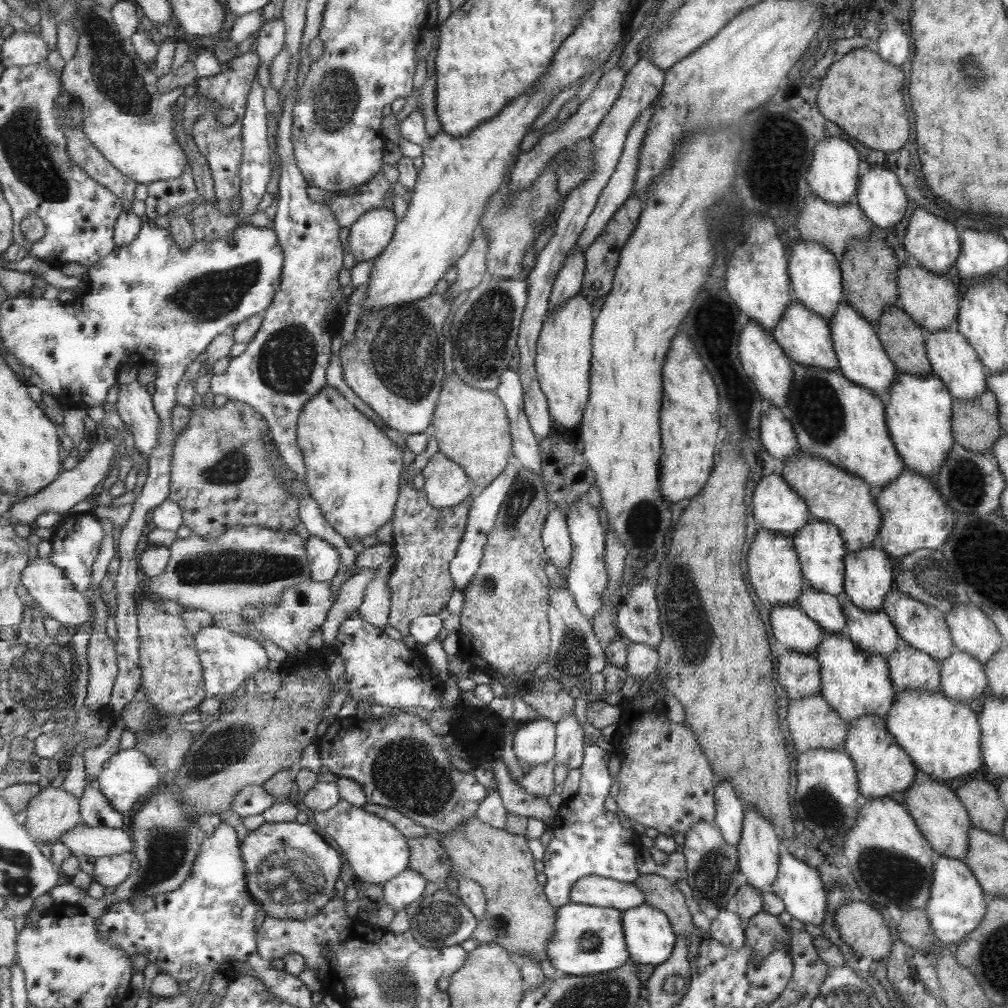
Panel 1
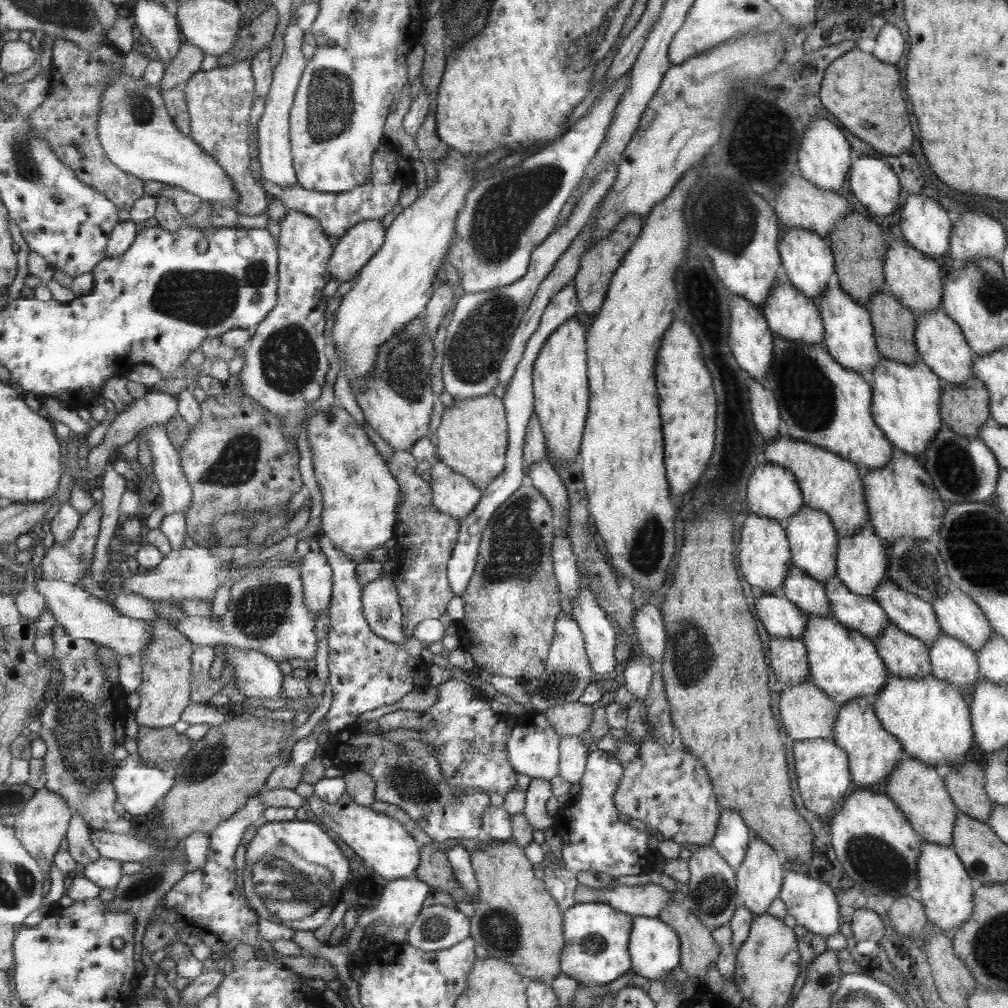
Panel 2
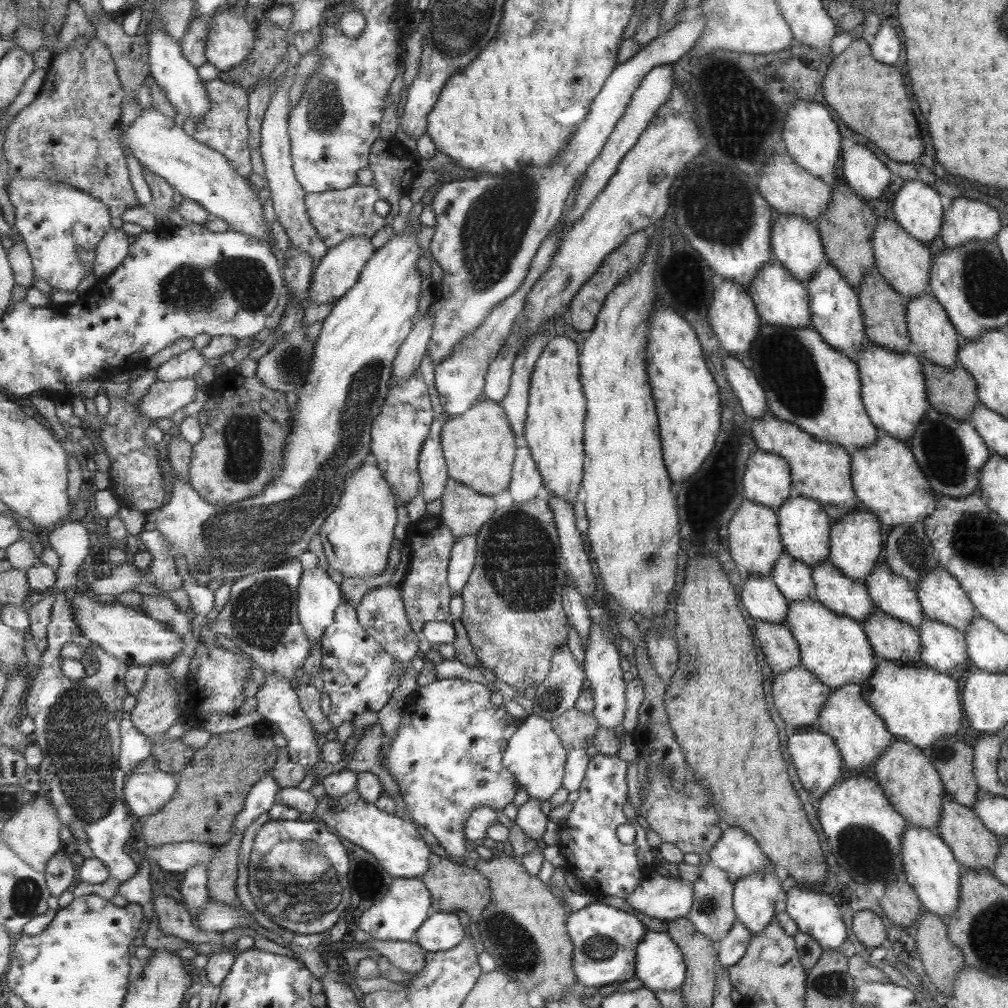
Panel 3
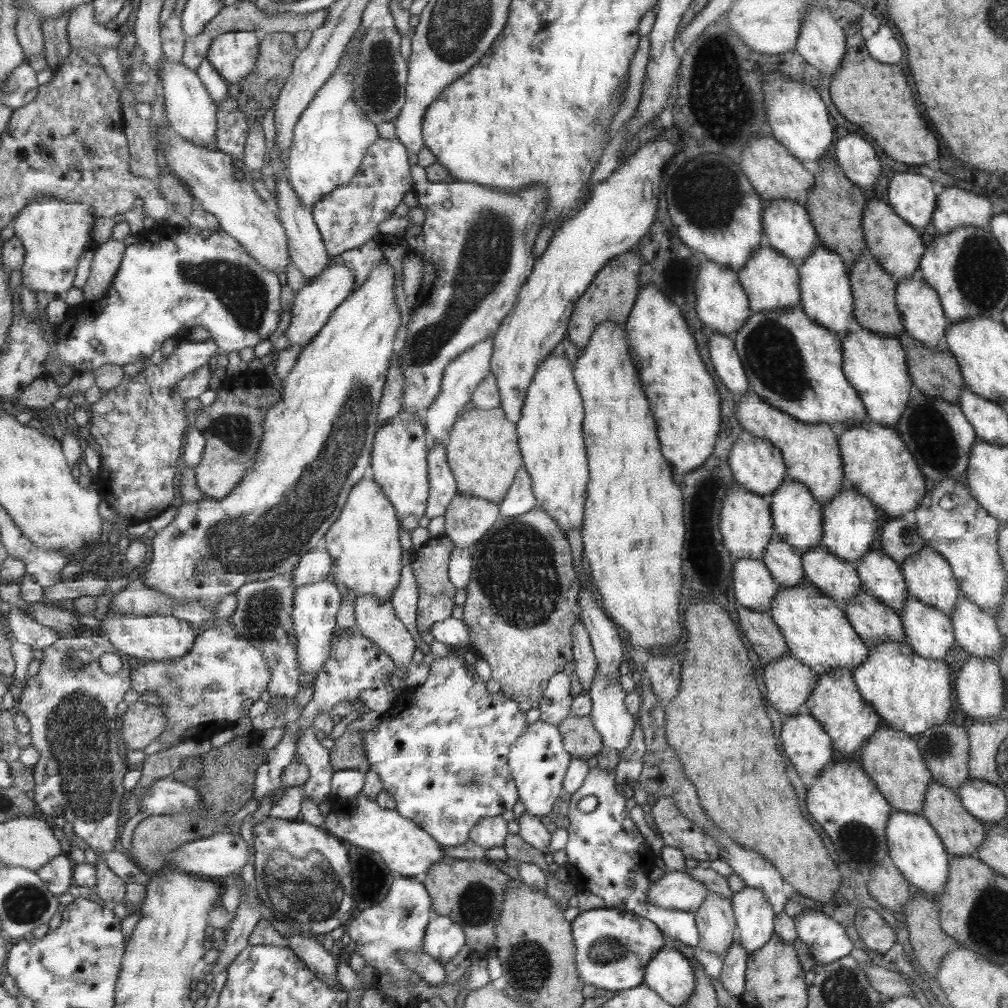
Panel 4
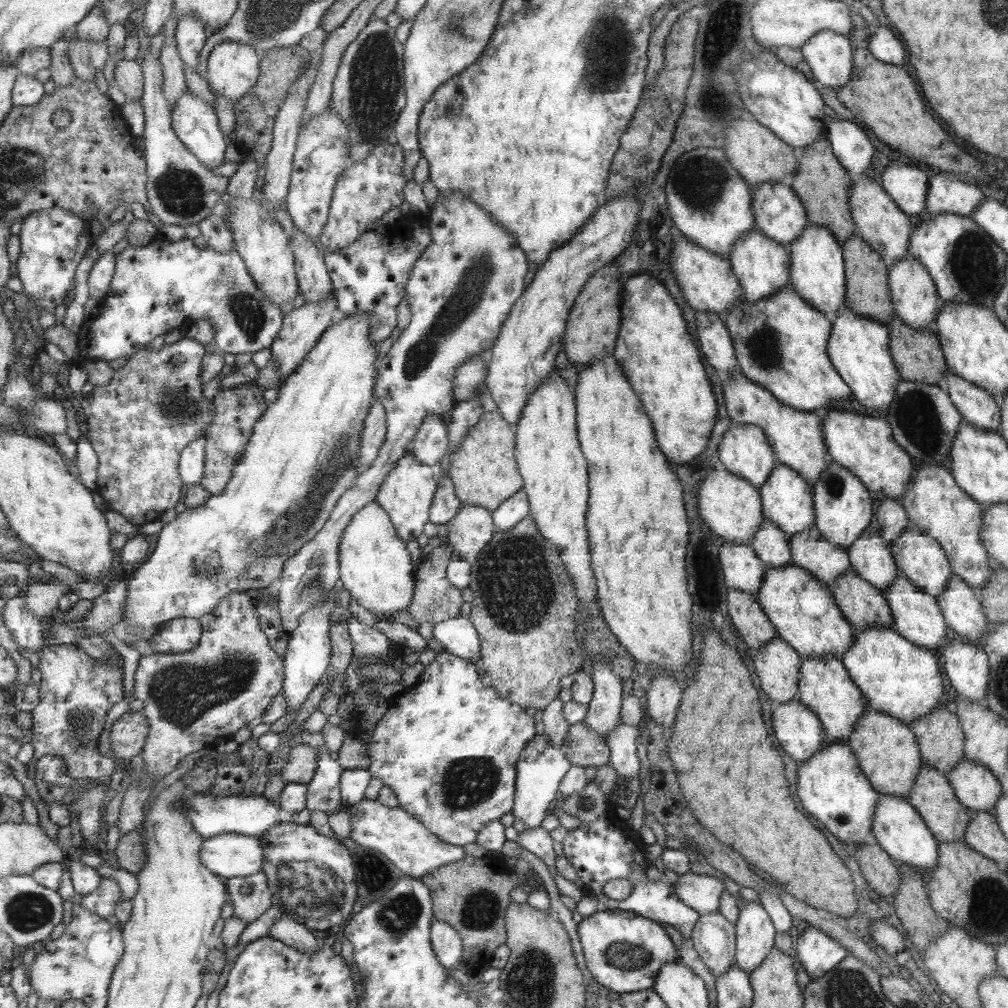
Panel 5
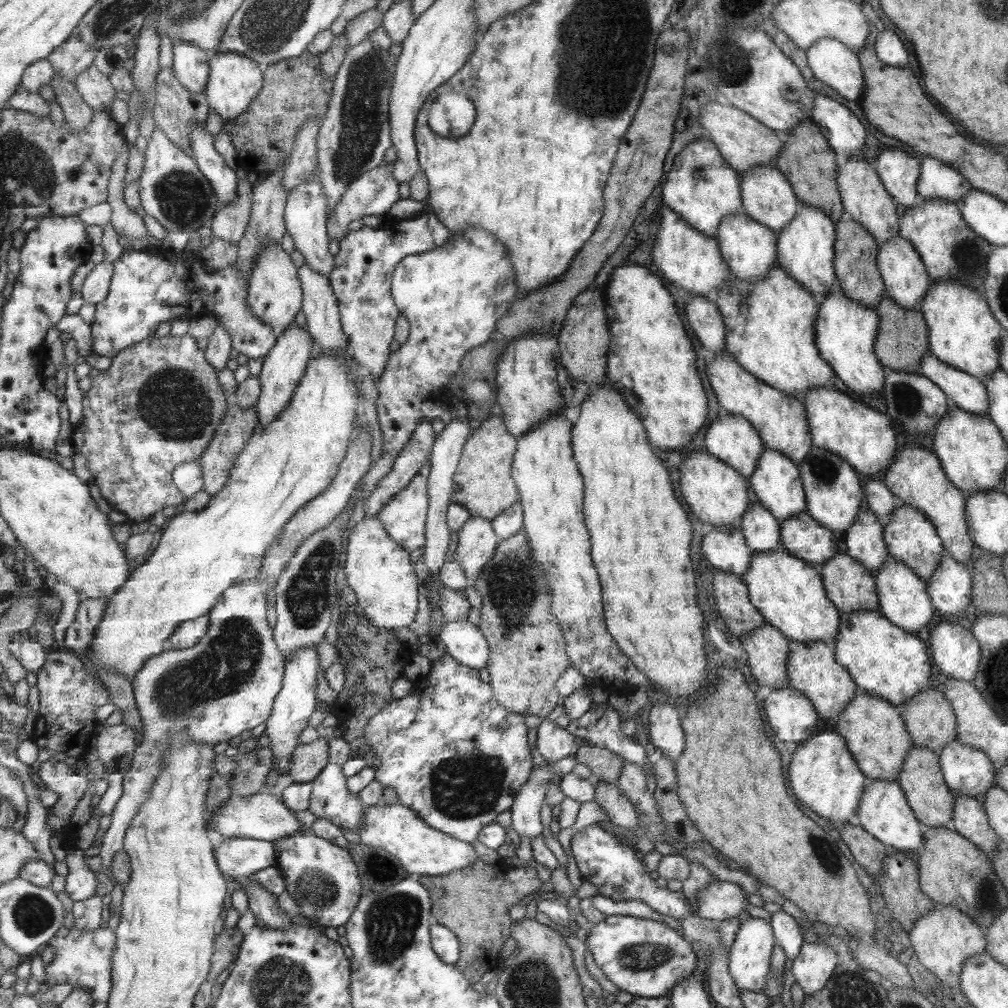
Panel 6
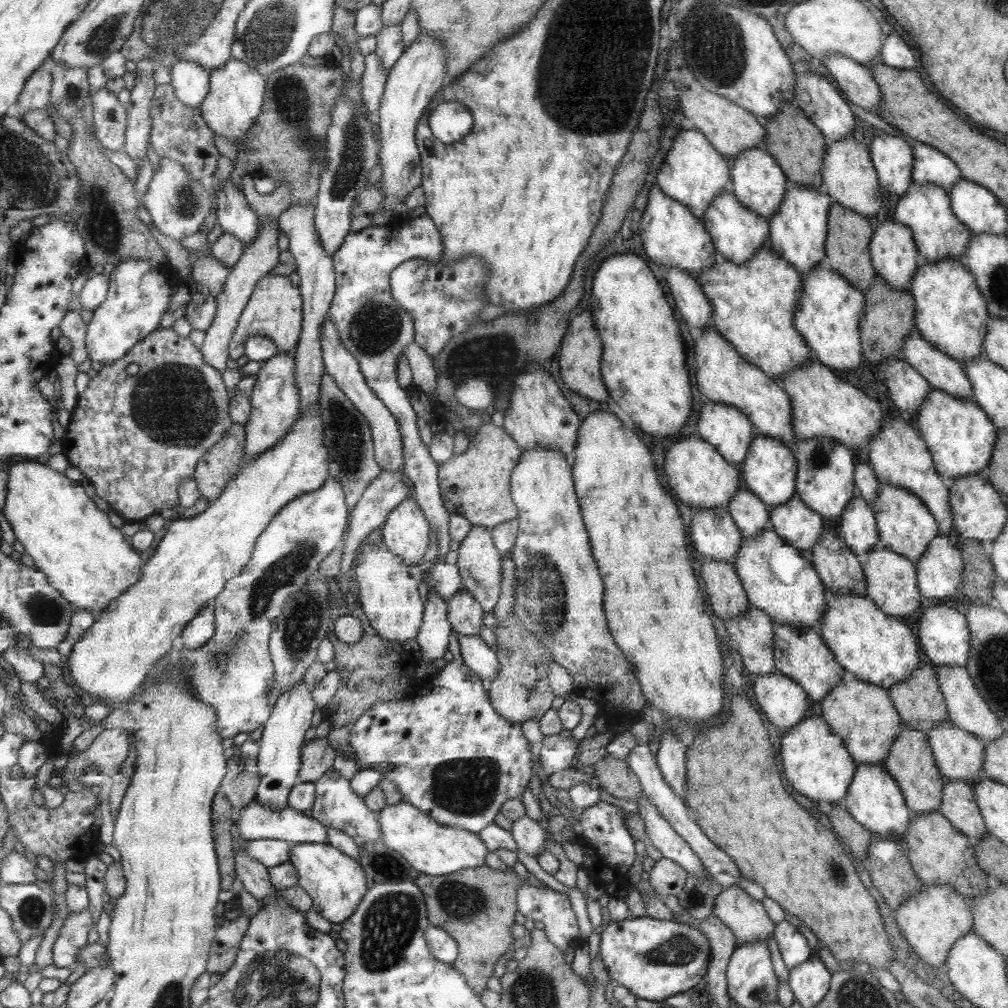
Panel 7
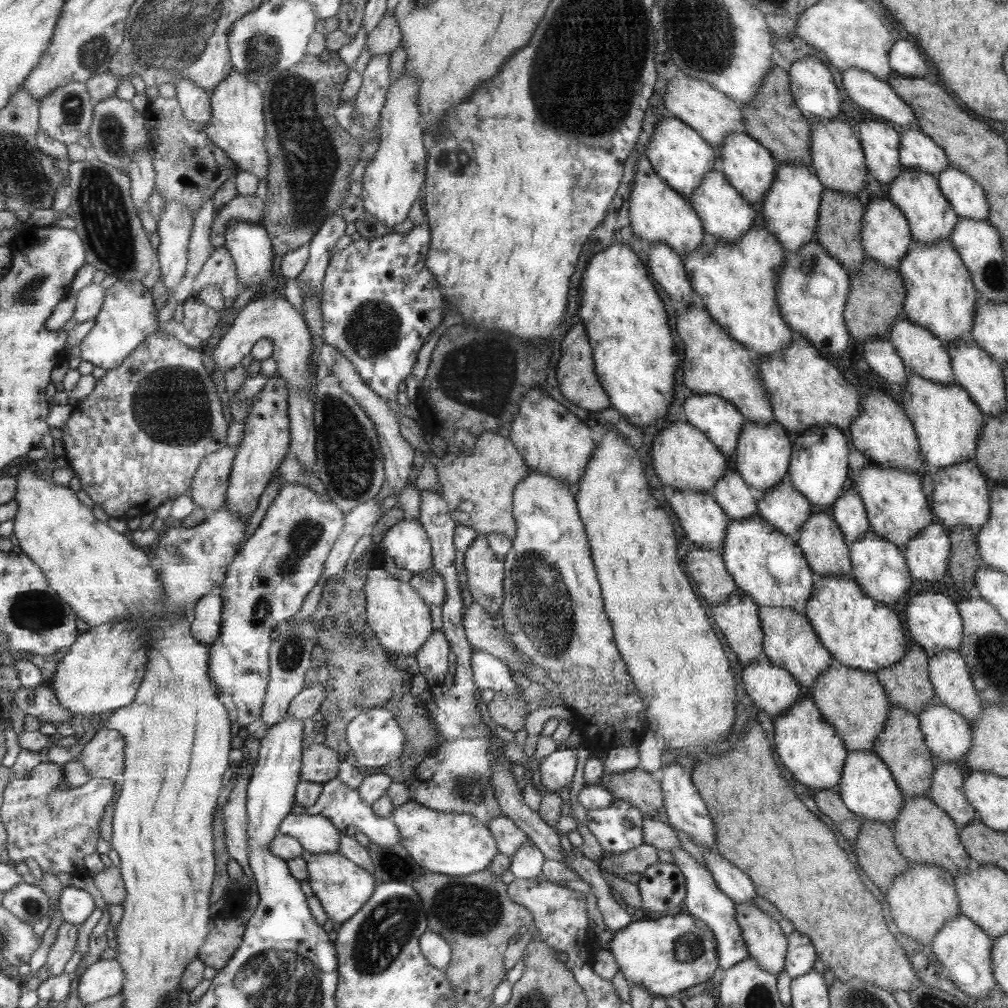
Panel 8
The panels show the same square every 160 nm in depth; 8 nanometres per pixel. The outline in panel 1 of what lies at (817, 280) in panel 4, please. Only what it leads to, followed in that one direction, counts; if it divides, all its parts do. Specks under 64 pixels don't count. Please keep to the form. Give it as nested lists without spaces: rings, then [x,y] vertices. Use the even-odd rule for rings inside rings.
[[[840,302],[833,317],[829,319],[828,325],[831,327],[832,345],[835,347],[840,374],[857,386],[871,390],[883,403],[887,402],[890,388],[895,380],[895,368],[893,368],[894,364],[888,357],[888,353],[883,352],[884,348],[881,348],[882,344],[879,344],[873,332],[874,328],[867,324],[867,320],[855,307],[845,302]]]

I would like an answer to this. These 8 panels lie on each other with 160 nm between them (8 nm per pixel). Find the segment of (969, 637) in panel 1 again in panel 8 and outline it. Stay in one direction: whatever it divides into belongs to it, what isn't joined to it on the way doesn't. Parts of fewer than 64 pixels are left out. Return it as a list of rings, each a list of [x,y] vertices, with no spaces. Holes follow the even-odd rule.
[[[868,461],[861,470],[855,472],[852,488],[863,500],[870,530],[897,547],[905,548],[925,526],[931,525],[931,510],[921,492],[919,478],[912,470],[896,466],[883,467],[879,463]]]

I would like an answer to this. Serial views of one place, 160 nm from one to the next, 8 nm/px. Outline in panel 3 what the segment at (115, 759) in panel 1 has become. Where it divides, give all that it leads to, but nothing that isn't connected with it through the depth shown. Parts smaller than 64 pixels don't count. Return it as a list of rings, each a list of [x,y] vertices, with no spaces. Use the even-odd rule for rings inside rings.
[[[161,769],[132,774],[124,788],[126,806],[135,816],[158,814],[177,792],[178,779],[178,775]]]

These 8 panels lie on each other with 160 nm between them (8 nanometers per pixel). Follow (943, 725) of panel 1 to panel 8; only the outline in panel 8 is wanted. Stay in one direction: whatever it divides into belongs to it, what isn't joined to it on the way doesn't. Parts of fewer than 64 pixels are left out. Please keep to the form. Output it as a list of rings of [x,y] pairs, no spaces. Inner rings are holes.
[[[815,576],[815,588],[805,607],[805,618],[832,655],[834,663],[871,673],[895,665],[907,653],[903,626],[889,608],[869,598],[850,576]]]

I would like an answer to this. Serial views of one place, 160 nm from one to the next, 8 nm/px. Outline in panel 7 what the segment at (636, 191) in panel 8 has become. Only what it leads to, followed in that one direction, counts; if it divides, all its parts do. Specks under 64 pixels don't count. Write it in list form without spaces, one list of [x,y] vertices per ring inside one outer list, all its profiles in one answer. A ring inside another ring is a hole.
[[[653,183],[647,194],[647,206],[642,212],[639,237],[651,262],[665,268],[678,268],[694,279],[710,269],[718,259],[715,244],[701,219],[676,199],[669,198]]]

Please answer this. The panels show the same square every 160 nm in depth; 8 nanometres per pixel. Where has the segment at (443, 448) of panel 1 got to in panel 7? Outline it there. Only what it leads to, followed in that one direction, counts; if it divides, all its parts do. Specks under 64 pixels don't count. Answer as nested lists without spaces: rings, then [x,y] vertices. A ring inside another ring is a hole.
[[[493,423],[483,424],[468,448],[440,469],[440,487],[450,514],[461,514],[474,526],[494,529],[520,516],[512,497],[512,474],[524,450],[504,429]]]

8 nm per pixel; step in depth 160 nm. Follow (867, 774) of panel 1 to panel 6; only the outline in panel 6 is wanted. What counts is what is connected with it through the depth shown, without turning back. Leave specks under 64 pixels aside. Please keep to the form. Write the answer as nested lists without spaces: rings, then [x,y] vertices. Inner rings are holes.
[[[788,641],[788,686],[811,699],[823,720],[833,720],[853,700],[857,693],[851,675],[835,659],[830,645],[821,642],[797,643]]]

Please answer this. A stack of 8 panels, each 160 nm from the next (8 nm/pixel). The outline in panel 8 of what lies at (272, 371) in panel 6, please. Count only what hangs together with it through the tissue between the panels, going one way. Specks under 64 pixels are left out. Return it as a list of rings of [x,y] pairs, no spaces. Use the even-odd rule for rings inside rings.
[[[279,374],[270,377],[257,395],[258,399],[245,418],[245,438],[238,447],[231,473],[228,500],[225,504],[227,510],[231,510],[237,518],[243,520],[247,520],[259,508],[259,498],[263,496],[284,458],[290,452],[292,441],[288,382]]]

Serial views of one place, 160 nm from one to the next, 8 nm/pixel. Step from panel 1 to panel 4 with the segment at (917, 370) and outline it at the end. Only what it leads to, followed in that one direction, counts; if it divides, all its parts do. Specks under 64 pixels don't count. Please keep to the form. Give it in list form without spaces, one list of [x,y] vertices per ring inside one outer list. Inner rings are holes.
[[[867,247],[850,267],[849,280],[852,282],[853,314],[856,314],[856,325],[873,331],[877,335],[898,339],[904,326],[901,326],[903,318],[899,318],[895,310],[895,282],[891,282],[891,276],[868,253]]]

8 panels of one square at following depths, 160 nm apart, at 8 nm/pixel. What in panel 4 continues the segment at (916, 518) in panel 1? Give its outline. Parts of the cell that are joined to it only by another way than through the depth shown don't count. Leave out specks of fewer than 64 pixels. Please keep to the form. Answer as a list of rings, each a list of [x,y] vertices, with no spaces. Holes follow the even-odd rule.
[[[866,420],[859,426],[845,428],[839,436],[839,445],[845,482],[876,504],[884,517],[902,517],[915,511],[924,501],[925,478],[894,428]]]

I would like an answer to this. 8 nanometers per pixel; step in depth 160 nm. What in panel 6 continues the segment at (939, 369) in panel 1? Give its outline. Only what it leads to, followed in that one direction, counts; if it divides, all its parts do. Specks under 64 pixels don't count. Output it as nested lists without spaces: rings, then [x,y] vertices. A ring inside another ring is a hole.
[[[897,236],[878,245],[877,266],[884,278],[888,293],[886,296],[905,310],[920,310],[929,286],[929,276],[919,260],[919,253],[908,239]]]

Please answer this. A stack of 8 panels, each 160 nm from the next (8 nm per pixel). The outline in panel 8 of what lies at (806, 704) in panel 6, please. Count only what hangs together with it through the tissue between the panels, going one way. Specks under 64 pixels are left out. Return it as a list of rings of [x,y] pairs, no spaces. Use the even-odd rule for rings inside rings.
[[[760,656],[751,664],[740,666],[742,683],[751,702],[775,718],[786,712],[799,699],[799,688],[791,678],[790,671],[771,664]]]

